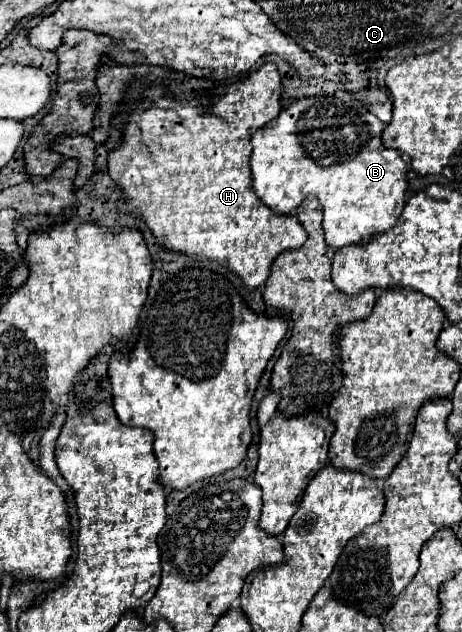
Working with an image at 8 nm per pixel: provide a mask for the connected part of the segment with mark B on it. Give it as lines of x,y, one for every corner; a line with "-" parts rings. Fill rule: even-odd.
326,93
302,97
282,107
280,115
258,129
252,137
252,177
256,195
272,211
290,213
306,195
316,195
324,207
324,235
330,249
340,249
350,243
368,241
372,235
382,235
392,229
406,205
408,167
398,151
382,145
384,123
372,115
360,101
344,93

